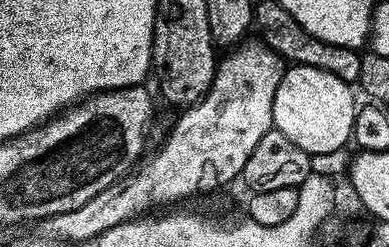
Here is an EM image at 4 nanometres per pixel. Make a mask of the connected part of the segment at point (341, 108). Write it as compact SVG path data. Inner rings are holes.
M290 65L275 92L275 104L272 105L272 127L282 132L283 136L287 137L287 140L294 141L310 157L317 158L317 156L337 152L346 143L349 144L352 139L354 120L359 109L358 102L355 102L353 90L354 87L350 83L321 68Z

